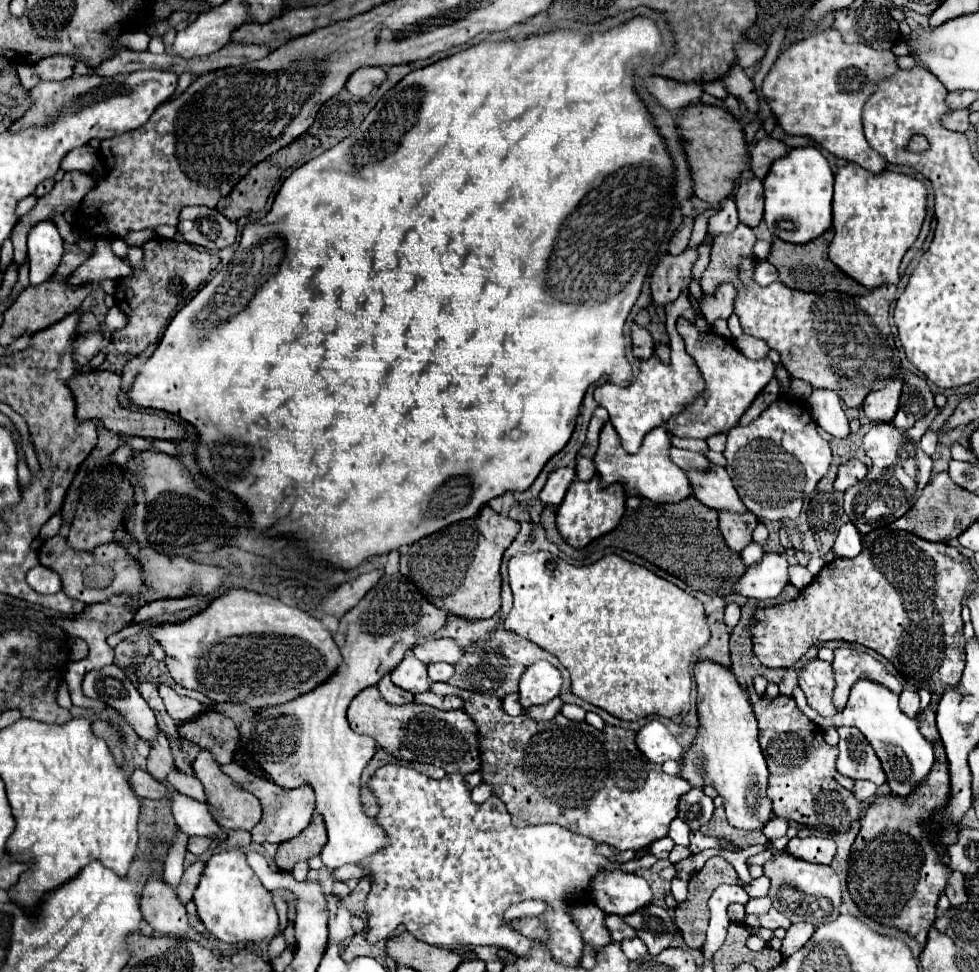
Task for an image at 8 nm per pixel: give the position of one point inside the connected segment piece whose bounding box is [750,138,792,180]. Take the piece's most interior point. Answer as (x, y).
(766, 151)

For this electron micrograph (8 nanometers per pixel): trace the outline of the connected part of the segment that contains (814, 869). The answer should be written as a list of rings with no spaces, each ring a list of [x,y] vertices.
[[[782,852],[782,854],[776,854],[772,862],[764,864],[764,874],[772,882],[768,892],[768,896],[772,898],[772,906],[780,910],[792,924],[808,922],[812,926],[822,926],[838,918],[842,888],[840,888],[840,878],[832,866],[810,864]]]

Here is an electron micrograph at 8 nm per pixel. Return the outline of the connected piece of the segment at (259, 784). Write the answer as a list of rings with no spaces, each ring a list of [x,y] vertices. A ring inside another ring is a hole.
[[[230,762],[226,766],[220,766],[234,782],[238,782],[240,786],[244,786],[246,790],[250,790],[262,804],[262,820],[252,828],[252,842],[286,842],[294,836],[298,836],[312,820],[314,814],[314,790],[312,786],[304,784],[300,788],[292,788],[292,790],[284,790],[282,786],[276,786],[276,782],[268,780],[268,778],[260,778],[250,774],[248,770],[244,770],[240,764]]]

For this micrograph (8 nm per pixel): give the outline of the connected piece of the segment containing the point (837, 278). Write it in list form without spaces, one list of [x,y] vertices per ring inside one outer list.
[[[828,230],[826,234],[822,234],[820,238],[816,238],[816,242],[808,242],[802,246],[796,244],[788,244],[782,242],[780,238],[772,240],[772,252],[768,256],[768,262],[772,262],[778,272],[780,272],[780,280],[794,288],[794,290],[802,290],[802,292],[822,292],[822,290],[838,290],[838,292],[846,292],[846,294],[868,294],[870,290],[864,288],[862,284],[858,284],[854,278],[850,278],[848,274],[844,274],[842,270],[838,270],[830,260],[828,260],[828,246],[830,240],[834,238],[834,232]]]

